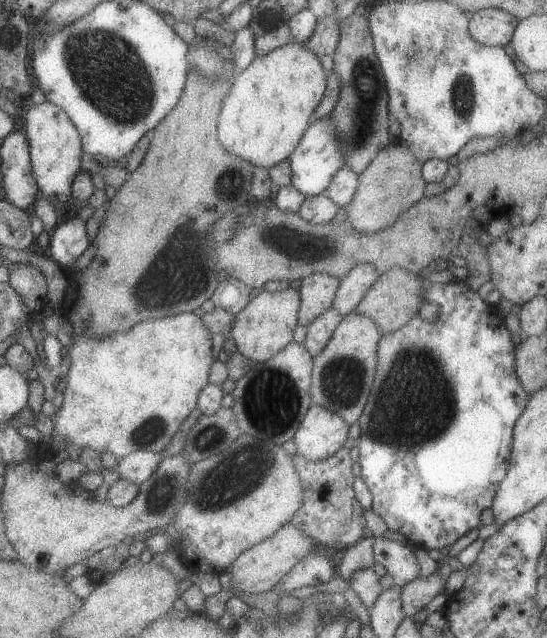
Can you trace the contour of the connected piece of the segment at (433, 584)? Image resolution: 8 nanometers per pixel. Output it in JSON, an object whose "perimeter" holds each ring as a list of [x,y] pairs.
{"perimeter":[[[433,572],[428,578],[419,578],[402,584],[402,606],[405,616],[413,617],[419,610],[436,598],[439,594],[446,592],[446,580],[440,572]]]}

